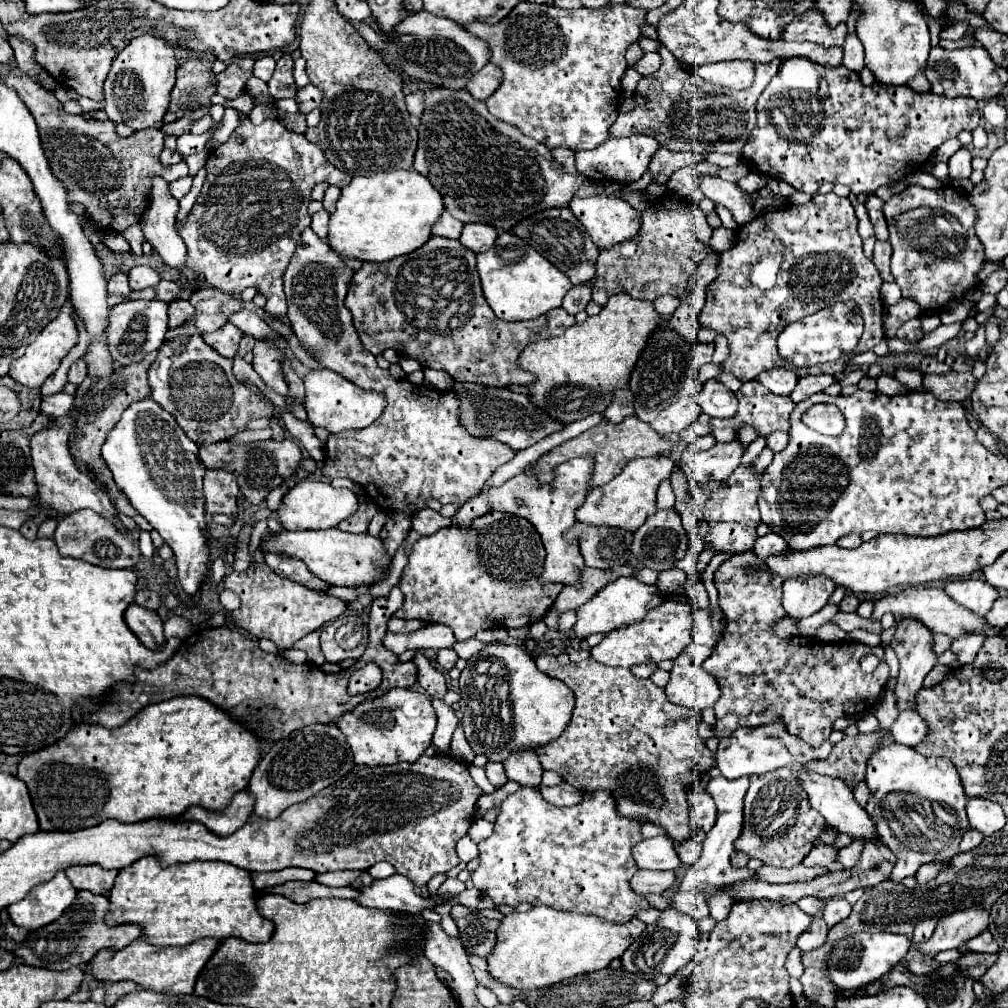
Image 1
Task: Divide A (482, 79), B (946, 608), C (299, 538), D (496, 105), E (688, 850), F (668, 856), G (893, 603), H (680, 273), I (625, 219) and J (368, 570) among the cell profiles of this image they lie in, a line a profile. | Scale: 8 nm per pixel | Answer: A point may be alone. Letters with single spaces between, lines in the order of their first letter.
A
B G
C J
D
E
F
H
I

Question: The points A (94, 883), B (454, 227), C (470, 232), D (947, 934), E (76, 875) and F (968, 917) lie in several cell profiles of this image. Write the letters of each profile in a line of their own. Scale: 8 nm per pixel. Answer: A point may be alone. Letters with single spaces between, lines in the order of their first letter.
A E
B
C
D F

